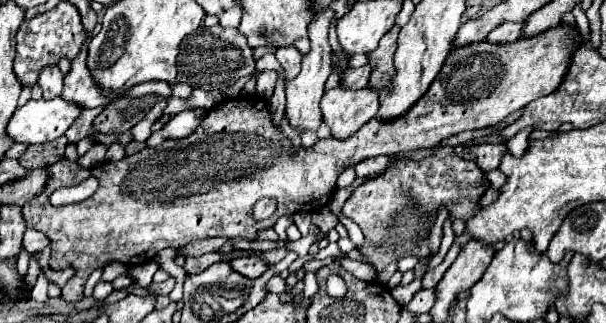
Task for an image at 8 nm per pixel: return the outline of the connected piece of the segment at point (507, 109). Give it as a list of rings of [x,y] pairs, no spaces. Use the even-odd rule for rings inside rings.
[[[557,24],[543,34],[521,38],[511,44],[491,44],[487,38],[481,42],[471,42],[467,46],[455,48],[449,52],[441,72],[433,80],[427,94],[401,118],[391,122],[379,122],[371,118],[367,126],[355,132],[347,140],[327,138],[319,140],[313,148],[301,148],[299,154],[289,156],[289,140],[281,130],[277,130],[271,122],[267,104],[259,96],[249,98],[231,98],[207,112],[197,130],[183,140],[165,140],[159,148],[143,148],[133,156],[125,156],[119,162],[107,162],[97,168],[85,170],[75,162],[63,158],[51,166],[51,178],[47,180],[45,190],[35,196],[27,206],[23,206],[23,220],[27,228],[41,230],[51,244],[49,268],[61,270],[65,266],[73,266],[77,274],[65,284],[61,296],[67,302],[77,302],[83,298],[83,288],[87,278],[95,268],[103,268],[109,262],[121,262],[125,266],[139,266],[153,260],[163,248],[181,248],[195,240],[205,238],[245,238],[253,240],[261,228],[271,228],[279,216],[295,214],[295,212],[313,212],[327,204],[335,190],[337,176],[363,158],[371,156],[393,156],[405,150],[417,148],[433,148],[441,140],[465,132],[477,130],[485,126],[499,124],[511,112],[525,108],[529,102],[547,96],[557,90],[557,86],[565,80],[567,70],[571,66],[573,52],[581,46],[579,30],[573,26]],[[89,176],[99,180],[97,192],[75,204],[67,206],[51,206],[49,196],[57,188],[77,186]],[[261,198],[273,198],[277,202],[277,212],[269,220],[255,220],[251,216],[251,208]]]

